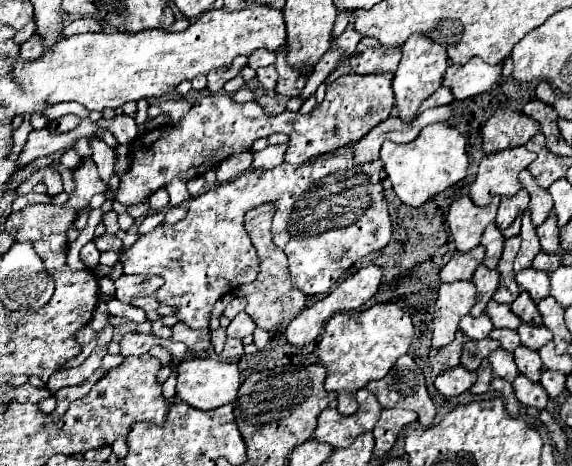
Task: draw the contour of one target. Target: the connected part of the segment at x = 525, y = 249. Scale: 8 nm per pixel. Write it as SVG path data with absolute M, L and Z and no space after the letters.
M526 210L524 216L522 216L520 236L522 236L522 246L520 246L518 256L514 260L514 272L530 268L534 256L540 252L540 242L538 242L538 236L536 236L536 228L534 228L534 224L530 220L530 210Z

